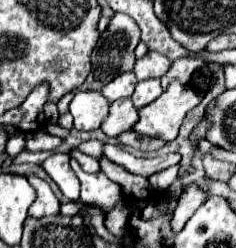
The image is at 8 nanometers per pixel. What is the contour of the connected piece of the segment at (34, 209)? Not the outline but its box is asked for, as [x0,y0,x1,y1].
[26,176,60,218]

